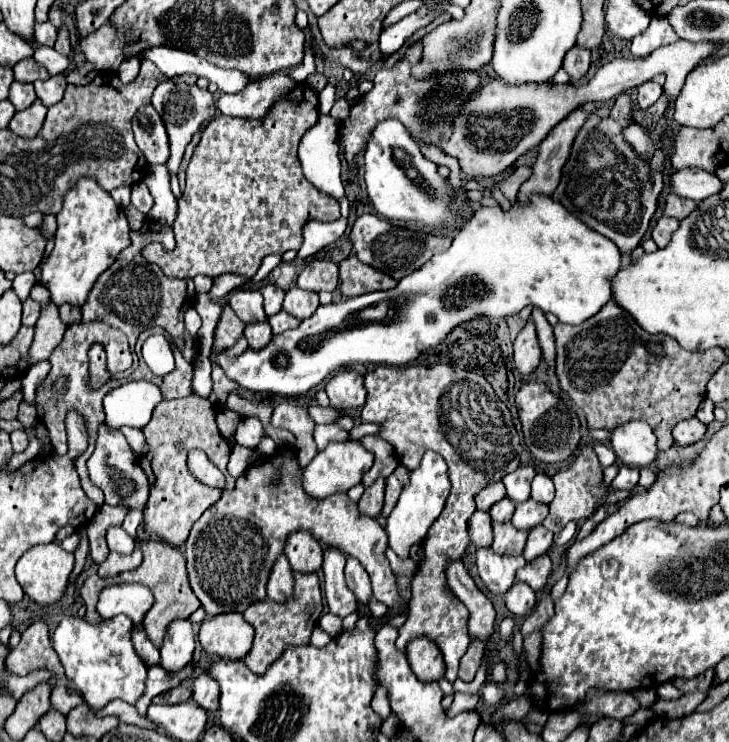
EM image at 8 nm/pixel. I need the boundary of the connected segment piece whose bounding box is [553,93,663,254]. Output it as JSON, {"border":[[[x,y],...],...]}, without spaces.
{"border":[[[624,93],[616,98],[607,118],[601,118],[597,112],[587,114],[585,124],[571,146],[569,160],[563,166],[561,182],[553,192],[553,200],[561,202],[595,232],[613,240],[625,254],[631,254],[643,240],[663,190],[661,174],[657,172],[651,176],[649,166],[637,158],[621,136],[621,128],[634,121],[633,105],[633,100]]]}

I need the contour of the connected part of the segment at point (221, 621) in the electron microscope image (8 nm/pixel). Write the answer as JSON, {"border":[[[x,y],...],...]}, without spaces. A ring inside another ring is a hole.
{"border":[[[241,612],[205,618],[199,630],[199,642],[209,656],[241,660],[251,650],[253,626]]]}

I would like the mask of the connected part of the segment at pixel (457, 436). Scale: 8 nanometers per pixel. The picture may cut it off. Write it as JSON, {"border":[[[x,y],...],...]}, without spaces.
{"border":[[[449,364],[435,366],[375,366],[375,370],[363,376],[367,388],[367,402],[361,410],[363,424],[379,424],[379,436],[387,440],[399,458],[399,462],[413,470],[419,466],[425,450],[441,454],[449,466],[451,494],[443,512],[431,524],[423,538],[423,560],[411,582],[409,618],[399,628],[395,642],[399,652],[405,652],[409,640],[417,636],[431,638],[443,652],[449,682],[457,680],[457,668],[461,656],[467,652],[467,608],[449,590],[445,570],[451,562],[463,558],[469,544],[467,520],[477,510],[475,494],[487,484],[503,480],[517,470],[521,456],[521,440],[513,426],[509,408],[497,398],[491,384],[475,372],[461,370]]]}

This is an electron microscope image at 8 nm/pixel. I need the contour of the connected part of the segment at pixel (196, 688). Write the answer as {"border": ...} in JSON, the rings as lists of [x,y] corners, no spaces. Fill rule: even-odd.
{"border":[[[201,672],[199,676],[195,676],[195,680],[193,680],[193,700],[209,712],[219,710],[219,684],[217,684],[217,680],[213,680],[211,674]]]}

